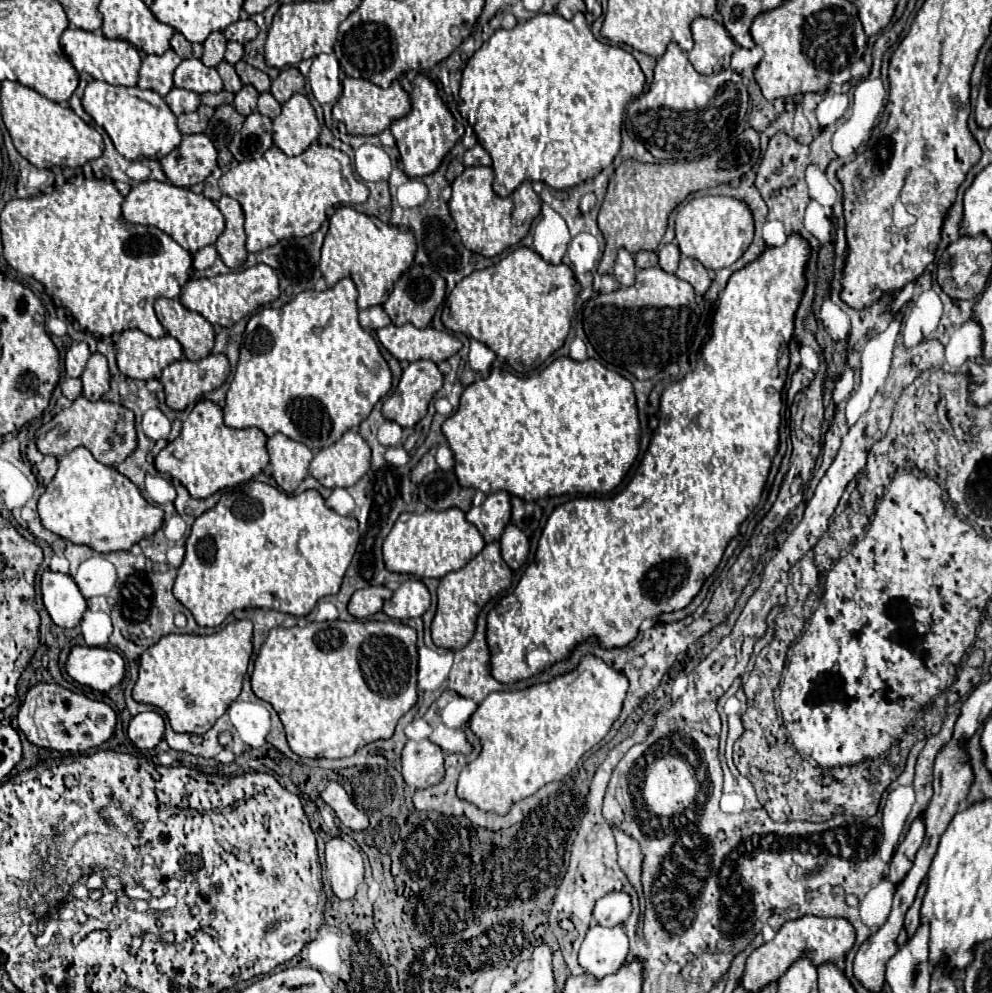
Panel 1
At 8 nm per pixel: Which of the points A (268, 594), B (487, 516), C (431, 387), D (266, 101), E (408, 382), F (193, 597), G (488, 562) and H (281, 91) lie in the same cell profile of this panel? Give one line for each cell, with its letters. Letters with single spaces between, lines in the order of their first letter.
A F
B
C E
D
G
H

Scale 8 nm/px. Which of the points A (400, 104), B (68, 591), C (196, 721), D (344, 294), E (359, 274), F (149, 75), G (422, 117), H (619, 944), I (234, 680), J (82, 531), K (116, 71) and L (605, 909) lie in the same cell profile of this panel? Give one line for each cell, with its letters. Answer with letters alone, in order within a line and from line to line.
A
B
C I
D
E
F
G
H
J
K
L

